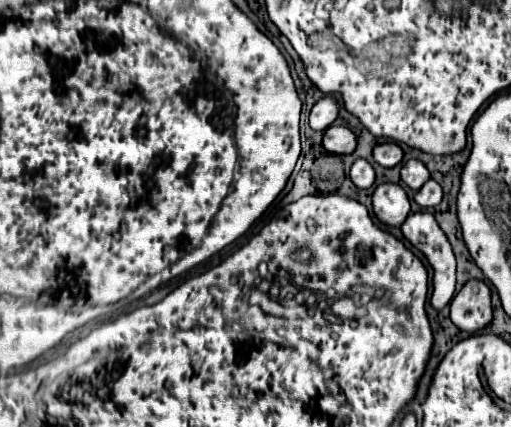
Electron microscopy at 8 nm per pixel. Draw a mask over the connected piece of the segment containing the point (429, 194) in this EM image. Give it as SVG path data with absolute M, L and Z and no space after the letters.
M430 179L426 181L426 185L422 185L422 189L414 195L414 201L424 207L424 209L430 209L430 207L436 207L440 201L442 201L442 187Z

